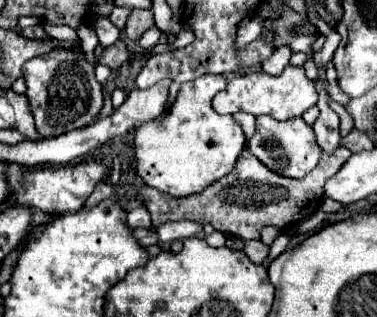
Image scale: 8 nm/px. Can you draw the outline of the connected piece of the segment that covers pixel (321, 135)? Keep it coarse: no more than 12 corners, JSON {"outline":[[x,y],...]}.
{"outline":[[316,81],[318,145],[332,155],[340,147],[338,115],[330,109],[325,87]]}

